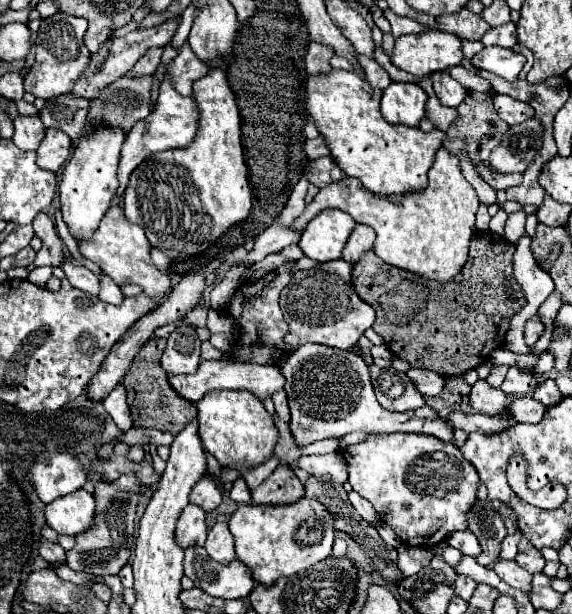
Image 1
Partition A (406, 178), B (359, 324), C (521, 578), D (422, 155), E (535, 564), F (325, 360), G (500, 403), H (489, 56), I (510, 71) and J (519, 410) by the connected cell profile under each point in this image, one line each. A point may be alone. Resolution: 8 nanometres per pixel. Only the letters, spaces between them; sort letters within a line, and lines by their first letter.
A D
B
C
E
F
G
H I
J

